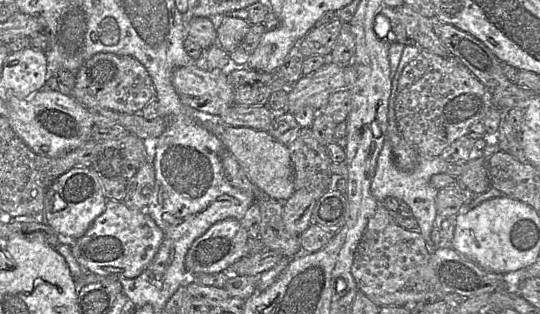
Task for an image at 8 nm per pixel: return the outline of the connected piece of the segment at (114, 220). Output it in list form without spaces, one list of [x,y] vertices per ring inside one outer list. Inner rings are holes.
[[[107,199],[105,210],[81,237],[74,239],[59,235],[60,244],[71,245],[78,263],[99,276],[121,274],[133,279],[138,277],[153,260],[163,241],[163,232],[145,210],[131,210],[122,201]]]

